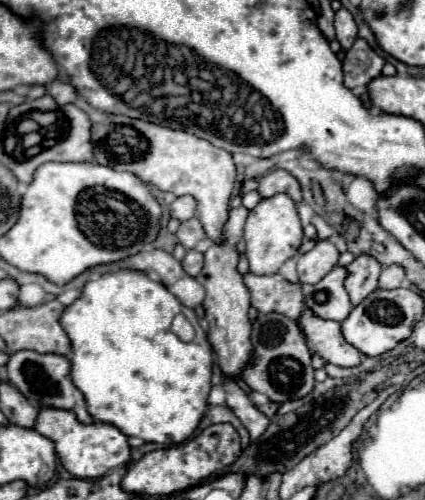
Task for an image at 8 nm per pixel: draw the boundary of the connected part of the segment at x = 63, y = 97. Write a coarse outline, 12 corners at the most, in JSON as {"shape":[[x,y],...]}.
{"shape":[[59,78],[51,84],[49,94],[59,104],[75,102],[75,90],[61,84]]}

